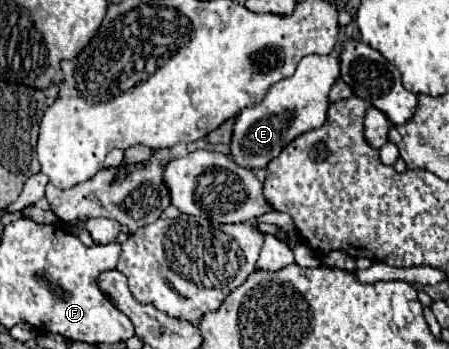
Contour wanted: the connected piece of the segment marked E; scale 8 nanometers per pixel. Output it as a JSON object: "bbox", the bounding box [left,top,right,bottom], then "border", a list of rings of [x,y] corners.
{"bbox":[230,54,340,170],"border":[[[332,54],[304,56],[290,78],[284,78],[278,84],[270,86],[260,104],[242,110],[236,116],[234,136],[230,144],[234,162],[252,170],[264,168],[296,136],[320,128],[326,120],[330,106],[328,94],[338,78],[340,78],[340,60],[336,56]]]}

